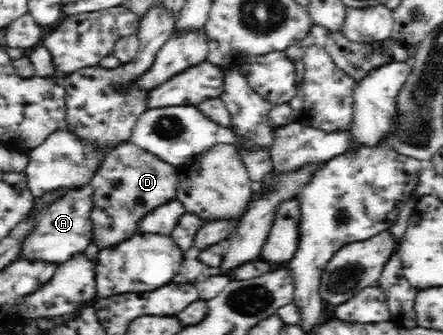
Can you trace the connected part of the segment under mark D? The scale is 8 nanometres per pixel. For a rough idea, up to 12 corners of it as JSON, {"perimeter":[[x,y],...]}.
{"perimeter":[[135,144],[109,151],[91,182],[92,243],[132,238],[174,200],[175,166]]}

